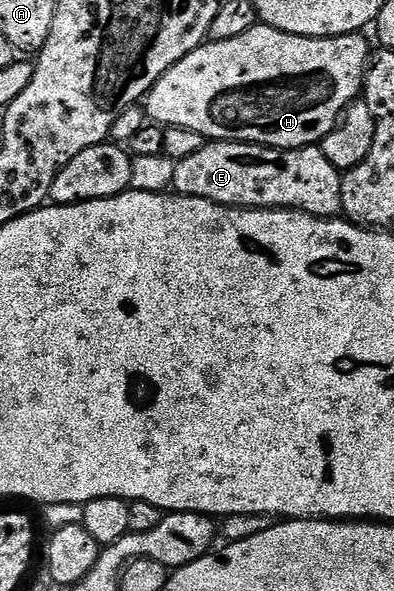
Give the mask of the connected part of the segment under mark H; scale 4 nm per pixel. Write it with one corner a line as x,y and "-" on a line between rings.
257,24
250,32
242,32
242,36
234,36
234,40
221,42
205,41
194,52
186,55
178,64
174,64
165,74
154,83
146,95
146,114
155,125
161,128
181,126
187,130
198,132
206,140
217,142
250,142
254,146
271,146
273,150
300,150
304,146
314,146
328,135
340,121
340,115
351,102
361,97
364,88
364,75
370,65
368,42
363,33
343,34
337,38
303,38
297,34
287,34
275,30
272,26

